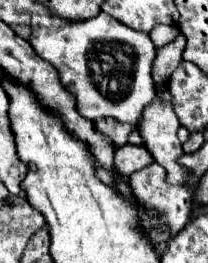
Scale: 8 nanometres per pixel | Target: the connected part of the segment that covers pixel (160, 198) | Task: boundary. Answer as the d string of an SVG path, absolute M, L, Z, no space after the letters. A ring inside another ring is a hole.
M155 160L129 176L133 196L143 210L153 210L169 226L169 238L181 232L191 216L191 192L187 186L173 186L165 182L165 168Z

